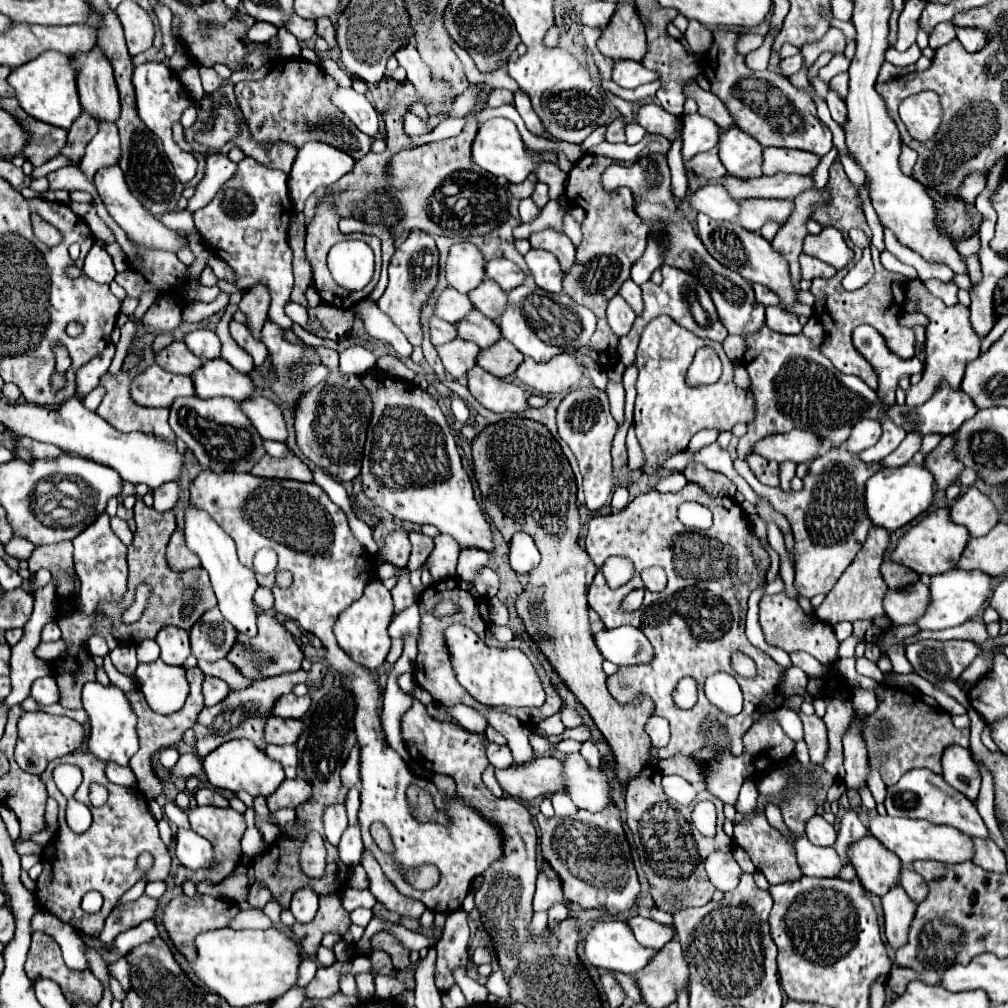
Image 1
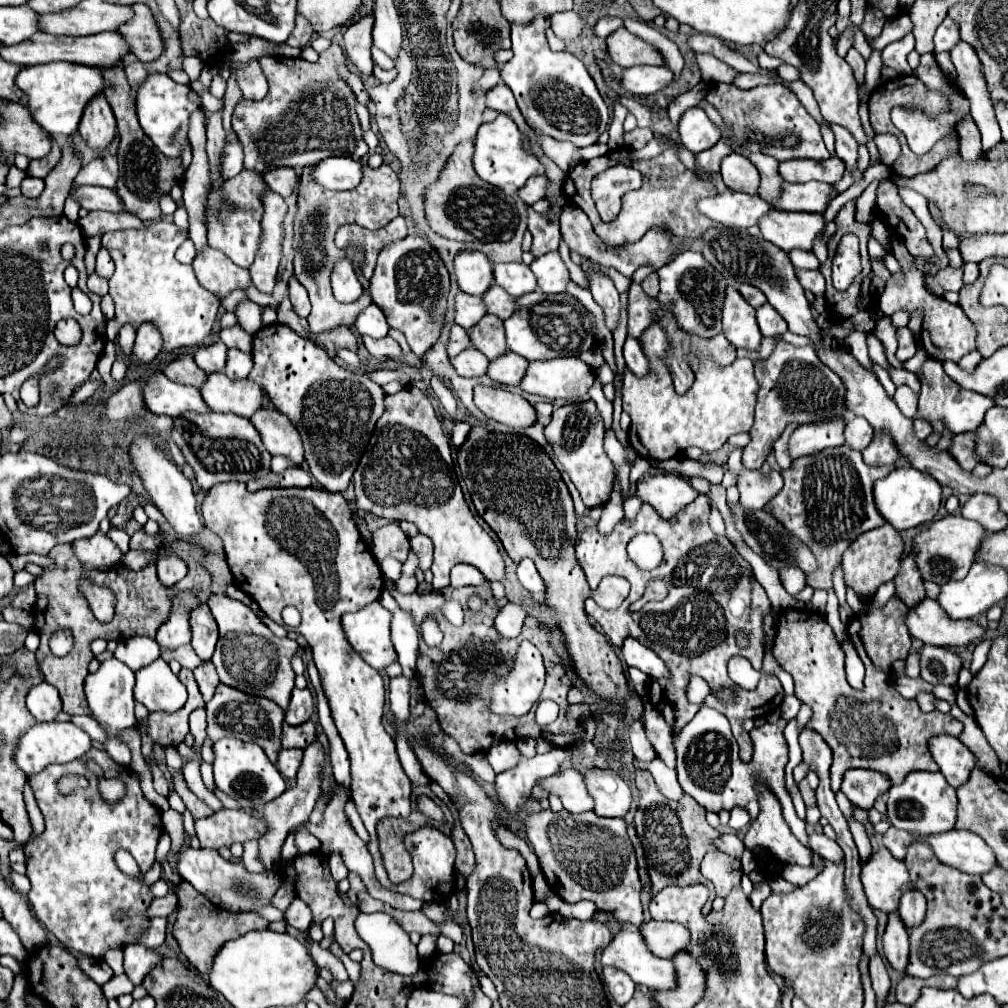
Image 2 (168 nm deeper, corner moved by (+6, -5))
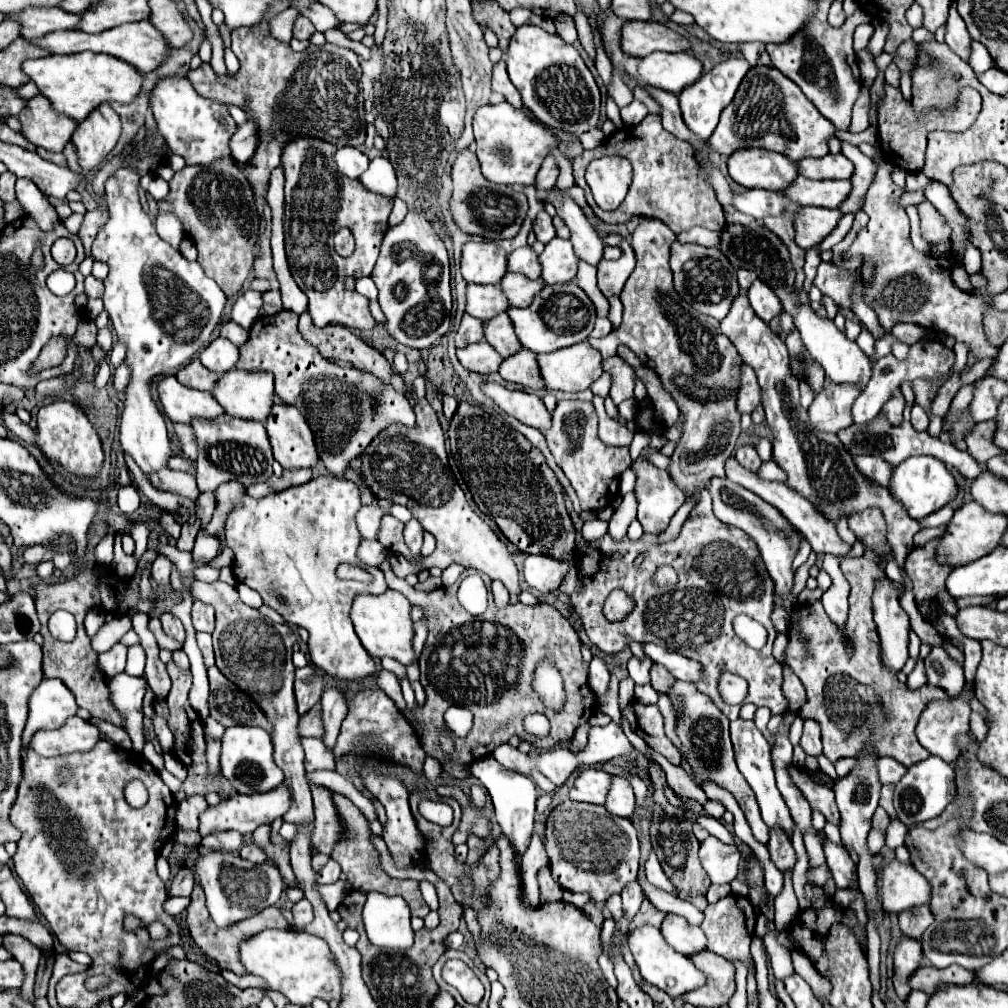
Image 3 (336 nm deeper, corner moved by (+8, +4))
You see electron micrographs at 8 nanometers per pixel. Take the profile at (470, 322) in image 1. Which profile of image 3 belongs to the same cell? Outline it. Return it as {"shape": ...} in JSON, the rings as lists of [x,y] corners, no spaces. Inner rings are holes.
{"shape":[[[498,314],[486,322],[486,342],[498,350],[502,358],[514,356],[522,350],[518,336],[514,334],[514,324],[508,314]]]}

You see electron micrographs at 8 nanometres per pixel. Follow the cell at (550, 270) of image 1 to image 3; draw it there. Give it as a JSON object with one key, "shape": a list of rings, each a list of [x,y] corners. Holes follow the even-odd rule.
{"shape":[[[554,238],[546,244],[544,252],[540,254],[542,264],[542,278],[546,284],[570,282],[578,272],[578,256],[570,240]]]}

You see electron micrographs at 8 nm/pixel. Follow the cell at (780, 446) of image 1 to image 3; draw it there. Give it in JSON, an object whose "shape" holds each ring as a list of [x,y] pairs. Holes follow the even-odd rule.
{"shape":[[[828,382],[824,390],[814,398],[810,406],[810,422],[824,432],[836,434],[838,430],[852,424],[852,404],[860,396],[856,384],[834,384]]]}

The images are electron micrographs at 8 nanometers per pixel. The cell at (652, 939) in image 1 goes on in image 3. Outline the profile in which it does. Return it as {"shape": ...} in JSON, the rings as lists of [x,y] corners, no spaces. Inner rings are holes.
{"shape":[[[678,914],[666,916],[666,920],[662,922],[662,936],[666,938],[666,942],[670,942],[670,946],[674,946],[674,950],[686,956],[706,950],[704,932],[698,926],[688,924],[688,920]]]}

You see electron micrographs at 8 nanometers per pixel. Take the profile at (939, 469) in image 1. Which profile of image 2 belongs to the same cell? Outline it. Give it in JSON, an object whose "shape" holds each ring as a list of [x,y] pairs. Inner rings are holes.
{"shape":[[[960,433],[952,437],[952,443],[948,447],[948,453],[958,461],[958,465],[964,471],[972,471],[974,465],[978,463],[976,455],[972,455],[972,443],[974,443],[974,433]]]}

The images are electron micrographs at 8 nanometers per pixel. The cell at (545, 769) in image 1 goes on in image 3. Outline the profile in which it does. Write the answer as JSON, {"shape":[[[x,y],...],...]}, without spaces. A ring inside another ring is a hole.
{"shape":[[[586,768],[570,788],[570,798],[576,802],[606,804],[606,796],[612,786],[612,774],[596,768]]]}

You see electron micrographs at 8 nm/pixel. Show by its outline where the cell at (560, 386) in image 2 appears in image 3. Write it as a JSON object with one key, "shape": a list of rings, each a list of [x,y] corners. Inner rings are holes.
{"shape":[[[588,342],[540,354],[538,364],[548,390],[578,392],[600,378],[602,356]]]}

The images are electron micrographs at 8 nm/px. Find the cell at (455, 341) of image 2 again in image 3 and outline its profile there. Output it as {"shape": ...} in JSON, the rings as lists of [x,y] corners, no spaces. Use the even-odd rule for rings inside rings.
{"shape":[[[464,314],[462,324],[456,332],[456,346],[466,348],[466,346],[482,342],[482,340],[484,340],[484,322],[470,314]]]}

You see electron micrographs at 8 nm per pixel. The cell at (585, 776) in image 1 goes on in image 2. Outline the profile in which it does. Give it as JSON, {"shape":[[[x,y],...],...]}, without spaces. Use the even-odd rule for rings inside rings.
{"shape":[[[588,769],[584,783],[594,799],[594,813],[600,817],[624,817],[630,809],[632,797],[628,785],[616,771]]]}

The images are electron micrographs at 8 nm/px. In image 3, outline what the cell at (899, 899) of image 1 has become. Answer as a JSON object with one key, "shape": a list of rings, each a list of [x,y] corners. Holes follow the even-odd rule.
{"shape":[[[902,938],[894,952],[894,988],[902,1002],[906,1002],[908,994],[912,992],[908,980],[920,968],[922,962],[922,948],[918,940]]]}

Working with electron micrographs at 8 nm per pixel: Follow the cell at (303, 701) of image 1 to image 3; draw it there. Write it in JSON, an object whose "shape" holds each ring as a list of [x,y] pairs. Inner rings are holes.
{"shape":[[[312,664],[304,668],[296,668],[296,682],[294,682],[294,694],[298,702],[298,714],[306,714],[316,702],[320,702],[320,696],[324,692],[324,672]]]}

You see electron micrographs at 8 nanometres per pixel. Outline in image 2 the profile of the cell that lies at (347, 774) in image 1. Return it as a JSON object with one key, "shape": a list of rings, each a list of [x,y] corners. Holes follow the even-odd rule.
{"shape":[[[338,791],[336,797],[328,803],[328,807],[326,807],[326,811],[324,811],[322,823],[320,823],[320,825],[310,825],[310,833],[312,833],[314,837],[318,837],[322,843],[332,843],[332,851],[340,851],[340,853],[342,853],[342,859],[344,859],[346,867],[348,867],[352,873],[360,875],[360,879],[364,881],[370,897],[374,897],[374,899],[378,899],[378,901],[384,901],[384,903],[388,903],[388,905],[392,905],[394,909],[400,909],[400,911],[418,911],[418,909],[422,909],[422,903],[420,903],[420,901],[416,901],[416,899],[412,899],[412,897],[408,897],[408,895],[396,895],[396,893],[388,891],[386,887],[380,887],[380,883],[378,883],[376,877],[374,877],[372,855],[368,853],[366,843],[356,835],[356,831],[352,829],[348,817],[344,815],[344,803],[346,803],[346,799],[348,799],[346,793],[344,793],[344,791]]]}

